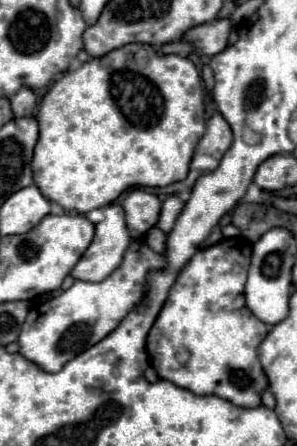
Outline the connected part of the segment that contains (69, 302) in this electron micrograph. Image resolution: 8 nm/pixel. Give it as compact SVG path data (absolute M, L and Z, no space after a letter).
M134 235L130 247L124 253L122 265L114 269L104 281L90 283L76 279L70 289L62 291L50 301L44 301L34 311L34 317L26 317L26 323L22 323L22 331L18 335L18 353L36 363L42 371L58 373L70 359L96 345L118 327L124 315L144 299L148 271L162 269L164 265L166 259L154 253L142 237Z

